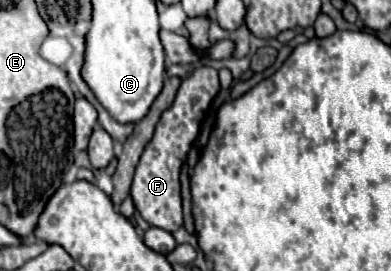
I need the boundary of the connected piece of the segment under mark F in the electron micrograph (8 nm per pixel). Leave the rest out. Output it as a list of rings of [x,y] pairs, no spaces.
[[[200,66],[192,70],[190,76],[182,78],[174,102],[166,108],[156,124],[152,140],[146,144],[140,162],[136,166],[132,182],[132,202],[140,216],[156,228],[174,232],[182,226],[182,196],[180,196],[180,168],[182,162],[200,132],[200,122],[210,108],[214,96],[220,90],[218,70],[210,66]]]

